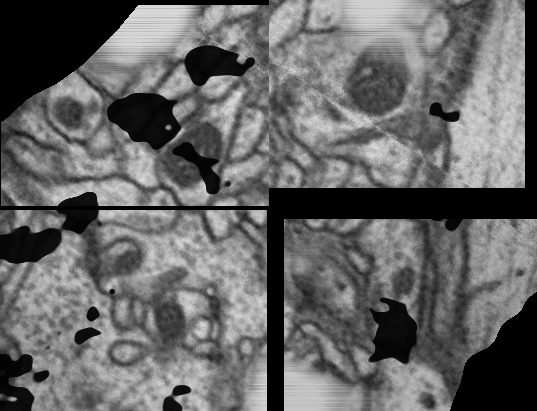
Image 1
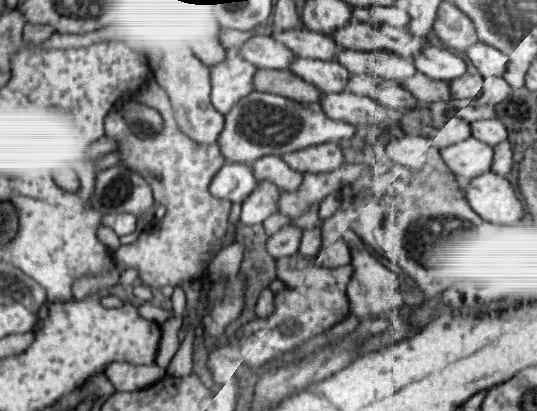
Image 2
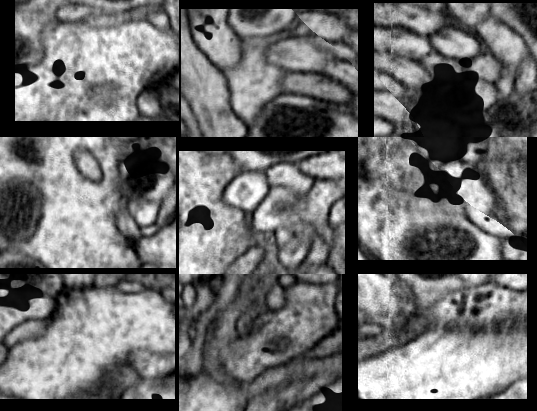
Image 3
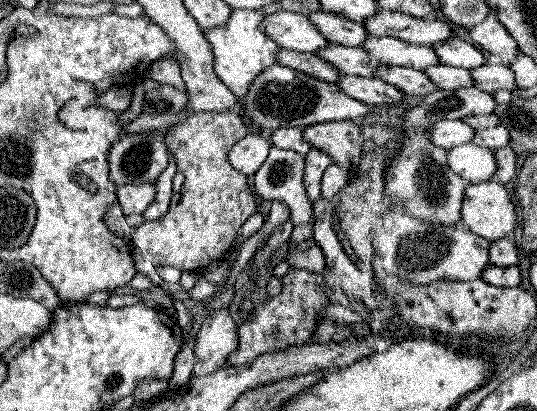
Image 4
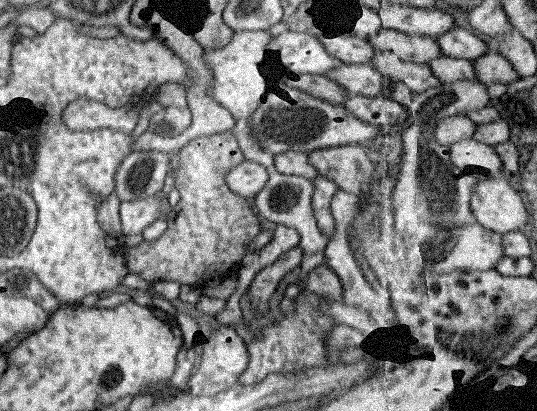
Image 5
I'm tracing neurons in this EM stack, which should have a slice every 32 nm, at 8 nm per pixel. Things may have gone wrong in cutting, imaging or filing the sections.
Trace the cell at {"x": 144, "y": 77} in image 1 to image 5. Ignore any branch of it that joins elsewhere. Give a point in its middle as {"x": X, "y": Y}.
{"x": 348, "y": 50}

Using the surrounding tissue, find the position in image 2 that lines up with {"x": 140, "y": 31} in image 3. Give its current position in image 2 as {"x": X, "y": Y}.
{"x": 111, "y": 49}

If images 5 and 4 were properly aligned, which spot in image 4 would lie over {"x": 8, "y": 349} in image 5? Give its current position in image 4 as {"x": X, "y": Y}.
{"x": 11, "y": 354}

